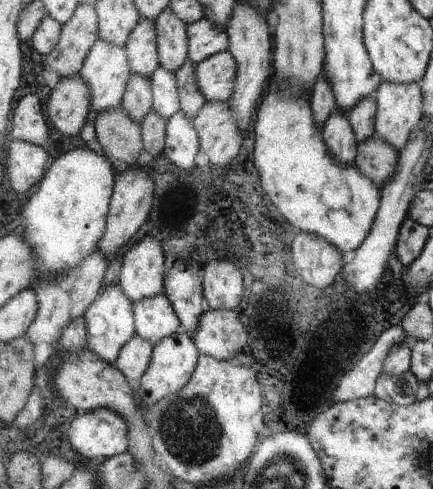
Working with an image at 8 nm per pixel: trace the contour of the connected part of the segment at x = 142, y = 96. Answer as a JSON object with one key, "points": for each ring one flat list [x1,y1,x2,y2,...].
{"points":[[133,74,127,84,121,106,132,120,141,124,154,107,152,78]]}

